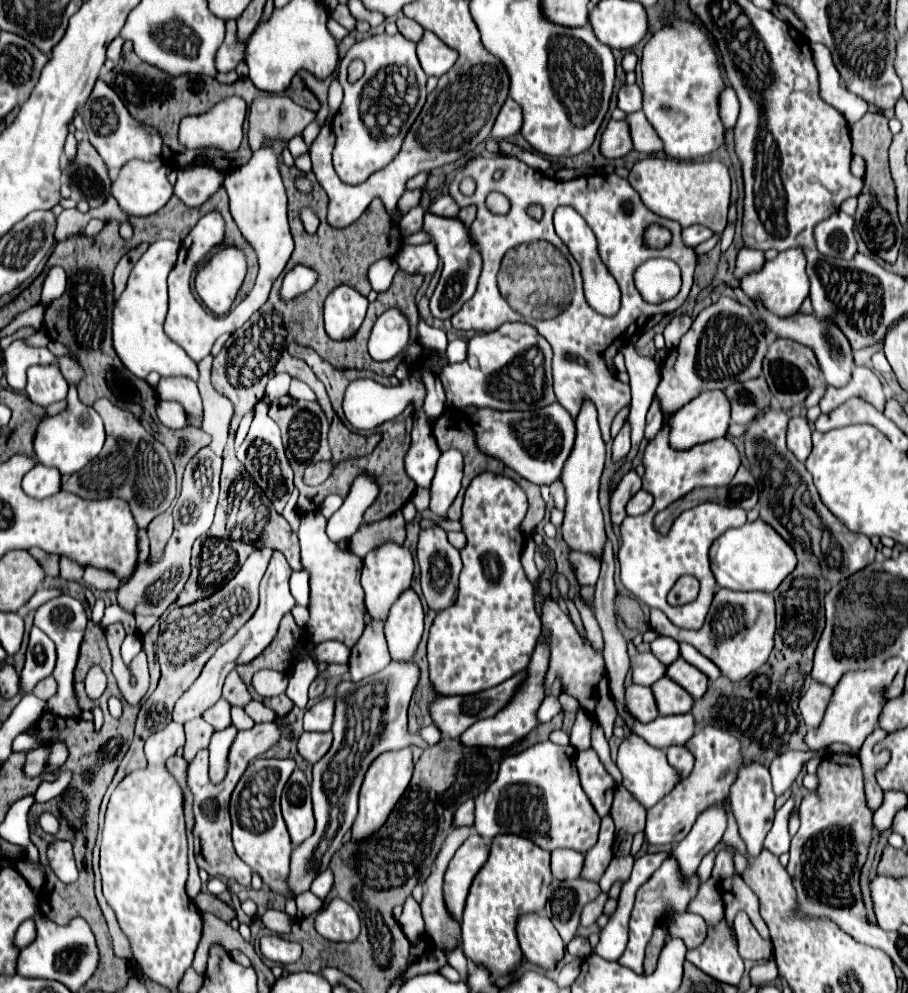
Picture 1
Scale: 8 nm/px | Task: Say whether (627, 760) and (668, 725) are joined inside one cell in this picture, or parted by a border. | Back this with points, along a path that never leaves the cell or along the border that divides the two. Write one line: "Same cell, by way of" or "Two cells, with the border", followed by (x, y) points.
Two cells, with the border (627, 732), (633, 732), (635, 735), (641, 736), (644, 740), (646, 740), (648, 744), (651, 744), (656, 748), (664, 749), (666, 751)

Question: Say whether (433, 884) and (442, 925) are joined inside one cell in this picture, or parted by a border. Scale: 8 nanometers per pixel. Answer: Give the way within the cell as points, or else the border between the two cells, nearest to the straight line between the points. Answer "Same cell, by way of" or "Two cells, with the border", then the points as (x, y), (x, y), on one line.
Same cell, by way of (436, 905)

